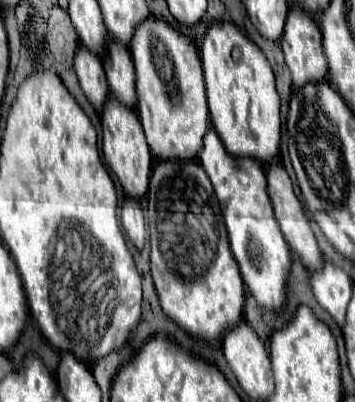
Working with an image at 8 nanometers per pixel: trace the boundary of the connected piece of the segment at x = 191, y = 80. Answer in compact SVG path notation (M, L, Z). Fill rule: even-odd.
M148 16L138 24L130 42L136 66L138 116L146 132L148 146L158 158L196 158L202 138L210 124L208 104L204 102L204 72L194 40L182 36L166 20Z

